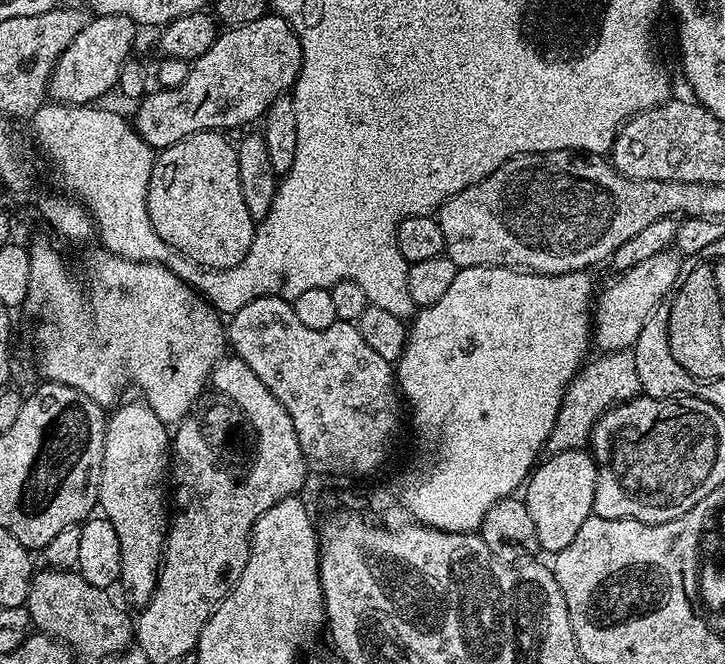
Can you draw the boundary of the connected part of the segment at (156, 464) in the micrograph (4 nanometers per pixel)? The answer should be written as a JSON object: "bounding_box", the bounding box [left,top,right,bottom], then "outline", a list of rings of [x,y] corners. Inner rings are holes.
{"bounding_box":[98,398,170,606],"outline":[[[136,398],[133,404],[123,404],[106,420],[98,508],[104,519],[114,526],[114,534],[118,534],[118,550],[122,554],[119,587],[124,587],[130,603],[143,606],[156,589],[156,577],[160,574],[162,553],[170,527],[170,504],[164,501],[164,480],[166,484],[170,476],[170,428],[160,421],[158,414],[154,414],[143,399]]]}

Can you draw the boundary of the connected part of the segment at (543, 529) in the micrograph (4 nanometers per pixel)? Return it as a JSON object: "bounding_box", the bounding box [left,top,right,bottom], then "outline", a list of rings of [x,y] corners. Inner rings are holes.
{"bounding_box":[522,448,598,554],"outline":[[[584,448],[553,452],[548,458],[541,459],[533,468],[532,475],[523,485],[522,499],[526,510],[530,510],[530,519],[534,521],[540,548],[555,554],[566,550],[566,546],[574,542],[574,534],[582,530],[582,522],[593,515],[598,470],[591,451]]]}

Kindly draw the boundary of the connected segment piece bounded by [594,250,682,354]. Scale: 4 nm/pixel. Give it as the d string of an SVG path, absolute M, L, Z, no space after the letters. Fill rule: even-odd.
M672 250L654 254L650 258L645 258L643 262L638 262L638 266L634 266L629 272L619 273L615 277L617 280L601 296L599 293L594 304L594 344L595 347L601 348L601 353L622 352L635 345L646 322L655 314L656 307L672 295L672 289L676 287L676 281L682 275L682 263L680 264L679 259L681 260L681 257Z

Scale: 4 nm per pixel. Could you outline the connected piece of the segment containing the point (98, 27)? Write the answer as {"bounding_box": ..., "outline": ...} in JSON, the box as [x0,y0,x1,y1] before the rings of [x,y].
{"bounding_box":[48,14,137,104],"outline":[[[122,14],[92,16],[82,34],[78,34],[78,38],[74,38],[70,46],[66,46],[66,50],[52,67],[48,96],[61,104],[92,104],[103,101],[100,99],[117,87],[119,72],[133,55],[137,27],[130,18],[122,18]]]}

